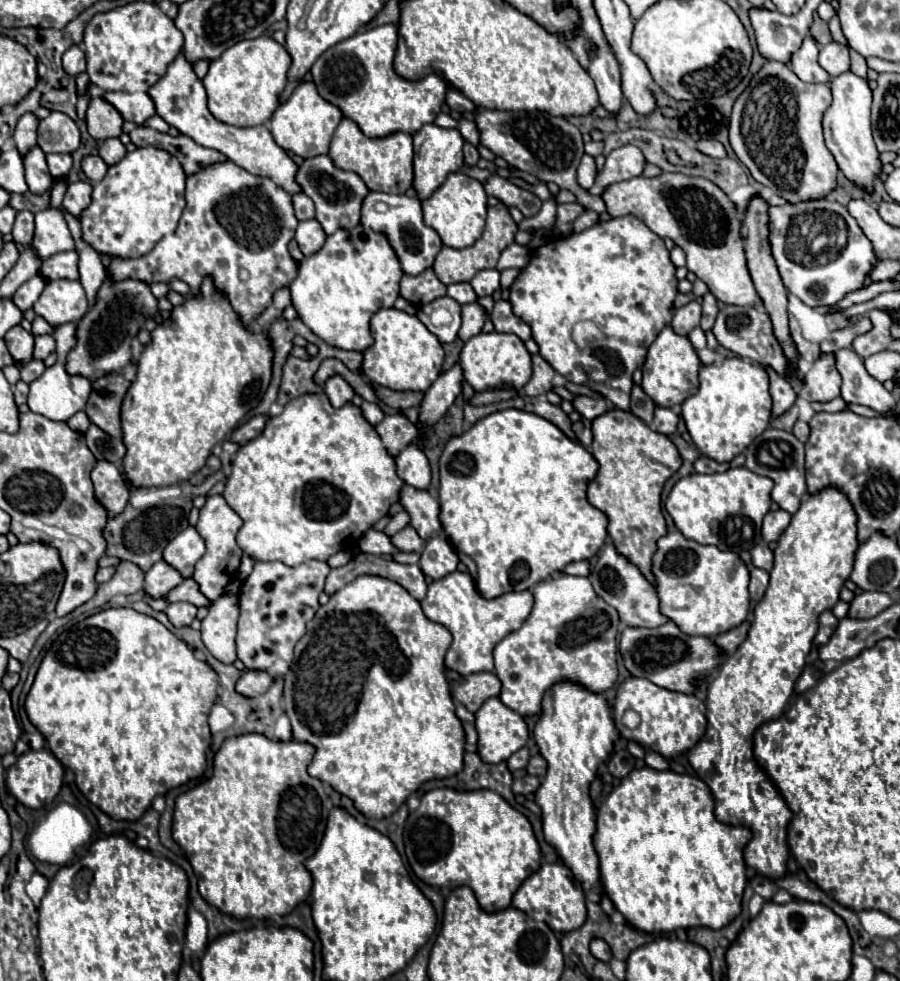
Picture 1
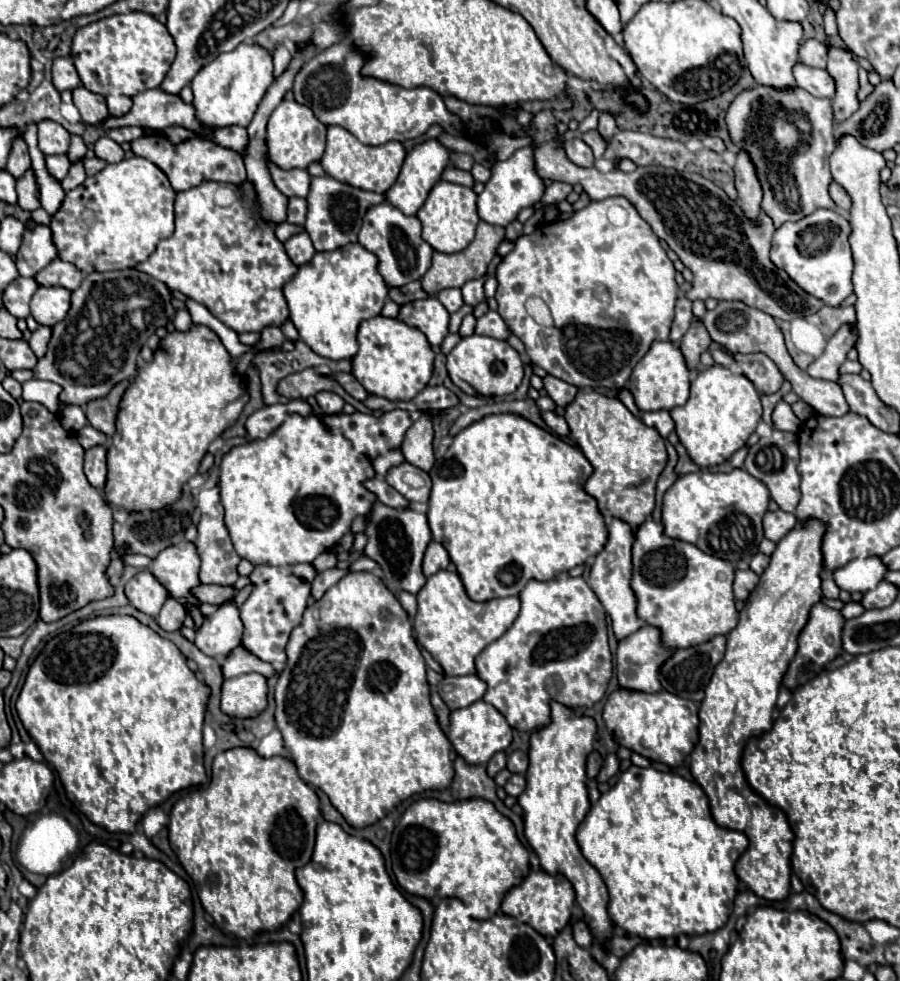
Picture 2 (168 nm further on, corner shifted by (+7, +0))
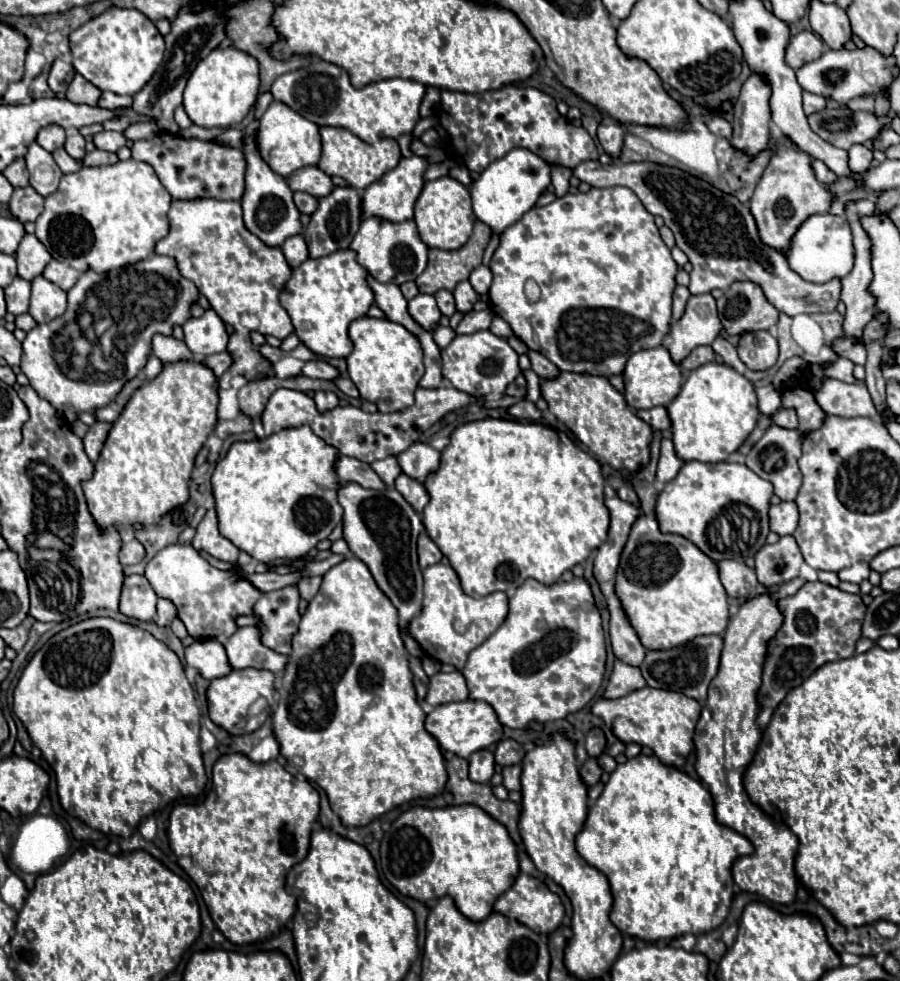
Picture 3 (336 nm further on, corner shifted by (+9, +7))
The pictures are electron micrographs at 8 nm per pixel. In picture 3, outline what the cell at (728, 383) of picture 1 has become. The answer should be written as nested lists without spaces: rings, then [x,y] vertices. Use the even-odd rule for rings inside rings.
[[[704,363],[690,373],[682,391],[666,407],[672,419],[672,441],[682,461],[718,463],[726,461],[752,433],[758,423],[758,399],[754,385],[730,365]]]

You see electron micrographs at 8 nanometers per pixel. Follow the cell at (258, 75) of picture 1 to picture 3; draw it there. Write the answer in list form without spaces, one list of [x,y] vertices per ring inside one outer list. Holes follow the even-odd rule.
[[[236,47],[214,49],[196,69],[192,71],[188,85],[184,89],[184,109],[192,123],[202,127],[220,127],[238,125],[248,111],[254,107],[260,91],[260,63]]]

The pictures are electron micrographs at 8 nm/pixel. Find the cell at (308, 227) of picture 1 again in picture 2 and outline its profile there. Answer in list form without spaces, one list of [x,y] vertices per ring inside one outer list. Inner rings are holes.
[[[306,232],[288,238],[288,240],[284,242],[284,248],[286,248],[286,254],[290,256],[290,260],[292,260],[296,266],[308,264],[308,262],[312,260],[312,256],[316,254],[316,250],[314,250],[314,246],[312,246],[312,240],[310,240],[310,236],[306,236]]]

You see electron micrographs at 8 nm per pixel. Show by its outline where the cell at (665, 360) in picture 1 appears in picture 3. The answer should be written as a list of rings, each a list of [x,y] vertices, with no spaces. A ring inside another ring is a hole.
[[[664,345],[652,347],[652,349],[644,349],[634,353],[628,363],[626,369],[622,373],[624,383],[626,383],[626,401],[630,409],[650,409],[656,405],[668,405],[682,387],[682,371],[680,365],[676,365],[670,357],[670,351]]]

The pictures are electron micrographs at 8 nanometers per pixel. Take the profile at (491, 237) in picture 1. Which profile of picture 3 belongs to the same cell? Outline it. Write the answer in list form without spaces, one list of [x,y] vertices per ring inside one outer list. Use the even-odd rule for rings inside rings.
[[[482,221],[474,223],[474,233],[468,243],[456,251],[430,249],[428,267],[420,277],[416,277],[416,285],[420,293],[436,293],[440,289],[452,291],[460,281],[468,279],[472,269],[482,265],[482,255],[492,237],[492,229]]]

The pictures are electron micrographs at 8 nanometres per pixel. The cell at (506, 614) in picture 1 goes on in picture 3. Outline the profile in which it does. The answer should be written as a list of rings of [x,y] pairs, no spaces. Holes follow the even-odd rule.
[[[436,563],[424,569],[424,601],[418,617],[410,621],[410,633],[420,643],[424,653],[440,663],[450,663],[458,671],[466,665],[468,653],[484,643],[506,619],[508,615],[508,595],[490,593],[486,597],[474,599],[466,595],[460,587],[456,571],[446,563]]]

